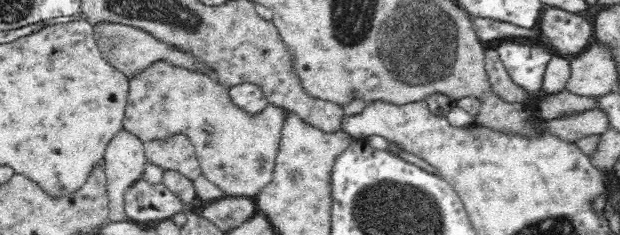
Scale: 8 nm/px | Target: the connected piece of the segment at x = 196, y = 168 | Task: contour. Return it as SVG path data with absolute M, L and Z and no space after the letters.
M183 135L163 141L145 142L145 161L164 170L178 171L193 181L202 174L202 169L190 144L191 142Z

